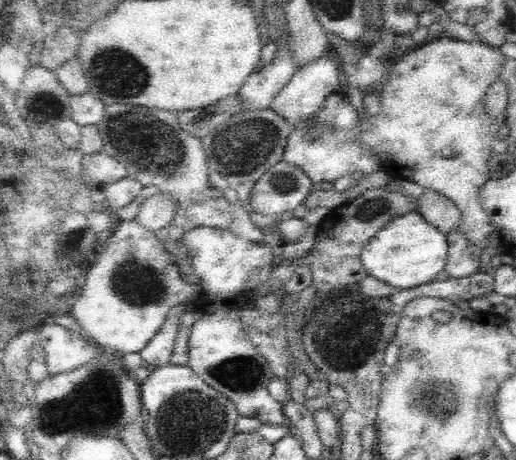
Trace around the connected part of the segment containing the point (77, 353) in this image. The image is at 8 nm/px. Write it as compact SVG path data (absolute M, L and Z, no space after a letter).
M41 324L38 329L38 343L45 351L48 375L69 372L87 364L100 354L98 344L87 341L82 334L67 330L59 324Z

